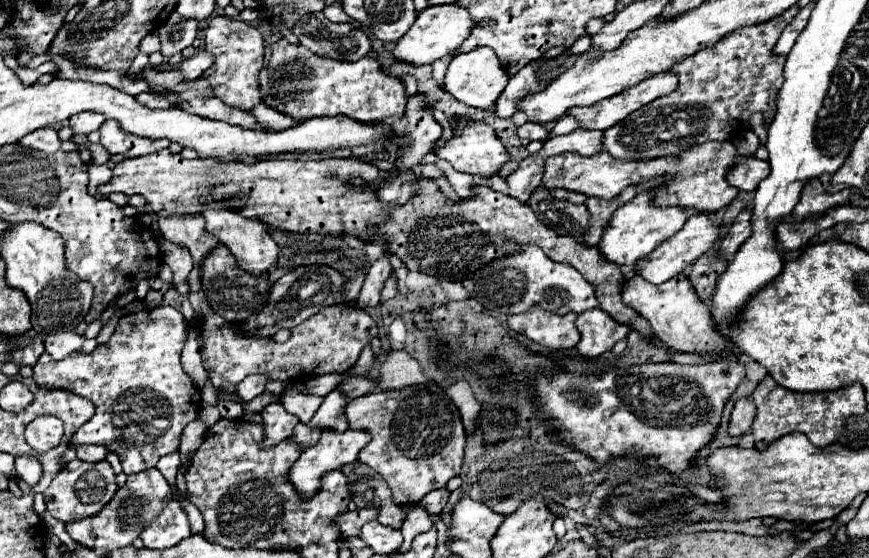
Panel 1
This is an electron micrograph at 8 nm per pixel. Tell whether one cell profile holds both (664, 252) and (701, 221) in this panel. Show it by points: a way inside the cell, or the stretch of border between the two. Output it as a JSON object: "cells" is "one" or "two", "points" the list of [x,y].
{"cells":"one","points":[[683,235]]}

